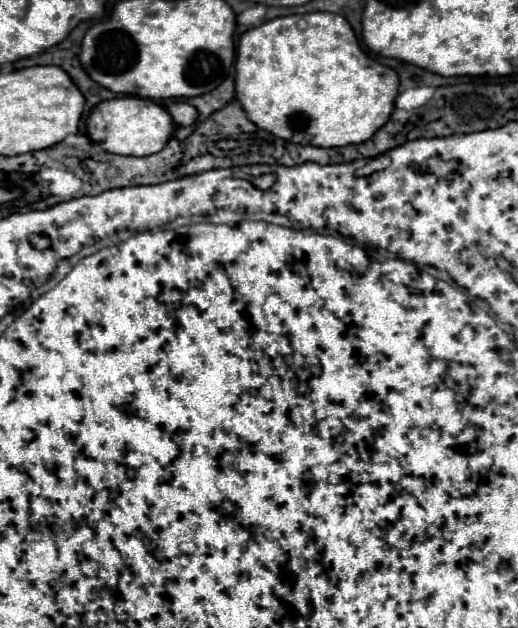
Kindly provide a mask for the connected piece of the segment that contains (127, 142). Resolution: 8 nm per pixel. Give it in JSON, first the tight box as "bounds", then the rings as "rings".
{"bounds":[88,97,176,157],"rings":[[[120,97],[104,101],[96,105],[96,109],[88,119],[90,139],[98,143],[102,149],[116,155],[134,155],[134,157],[154,155],[166,147],[166,143],[174,135],[174,129],[176,125],[172,123],[172,117],[164,107],[140,97]]]}

